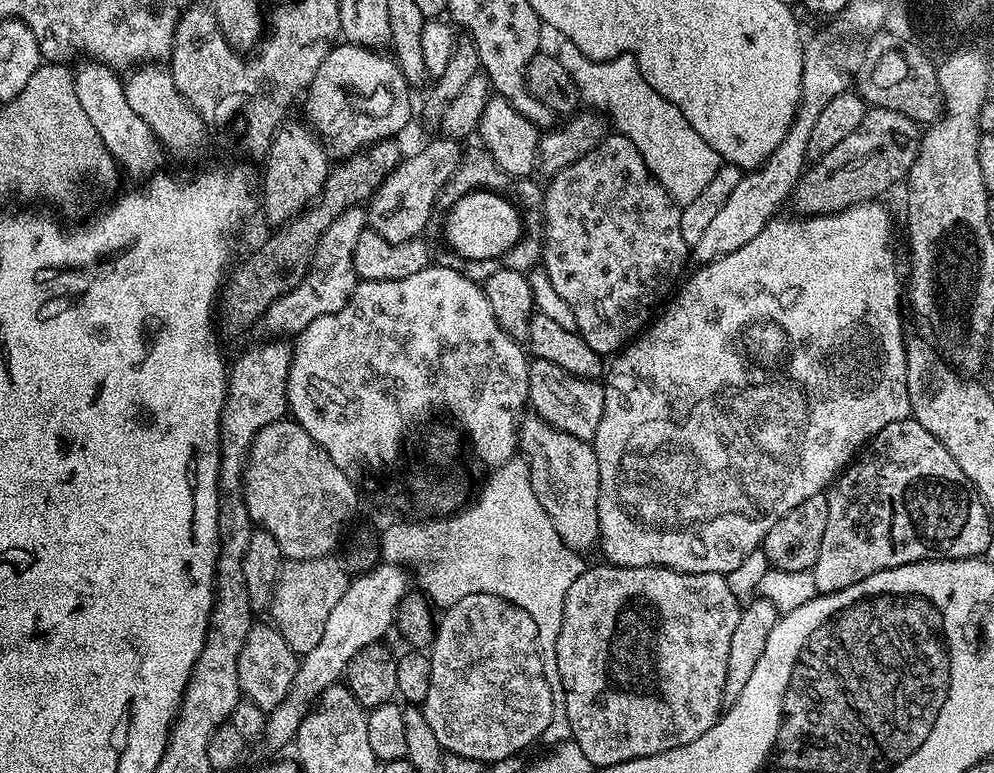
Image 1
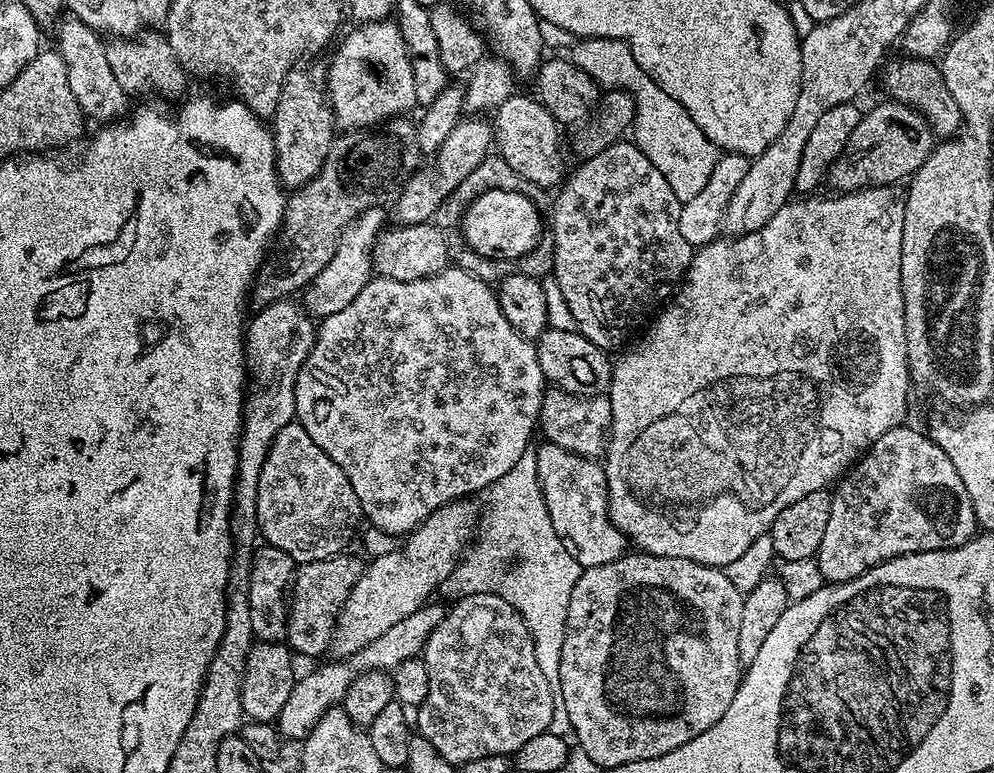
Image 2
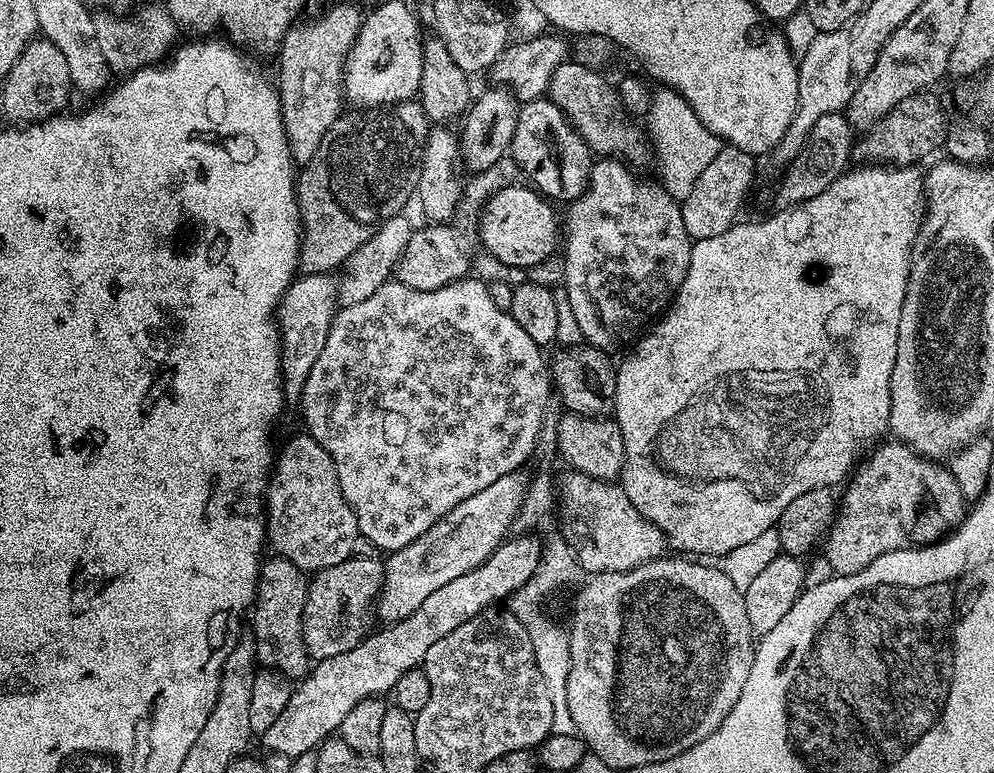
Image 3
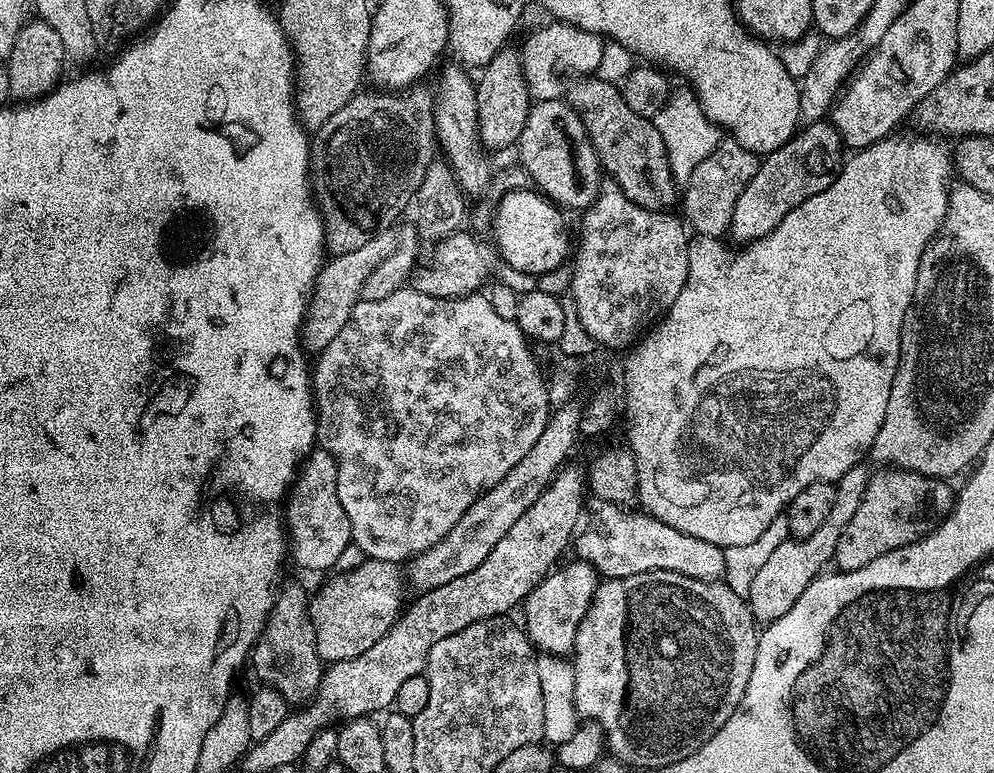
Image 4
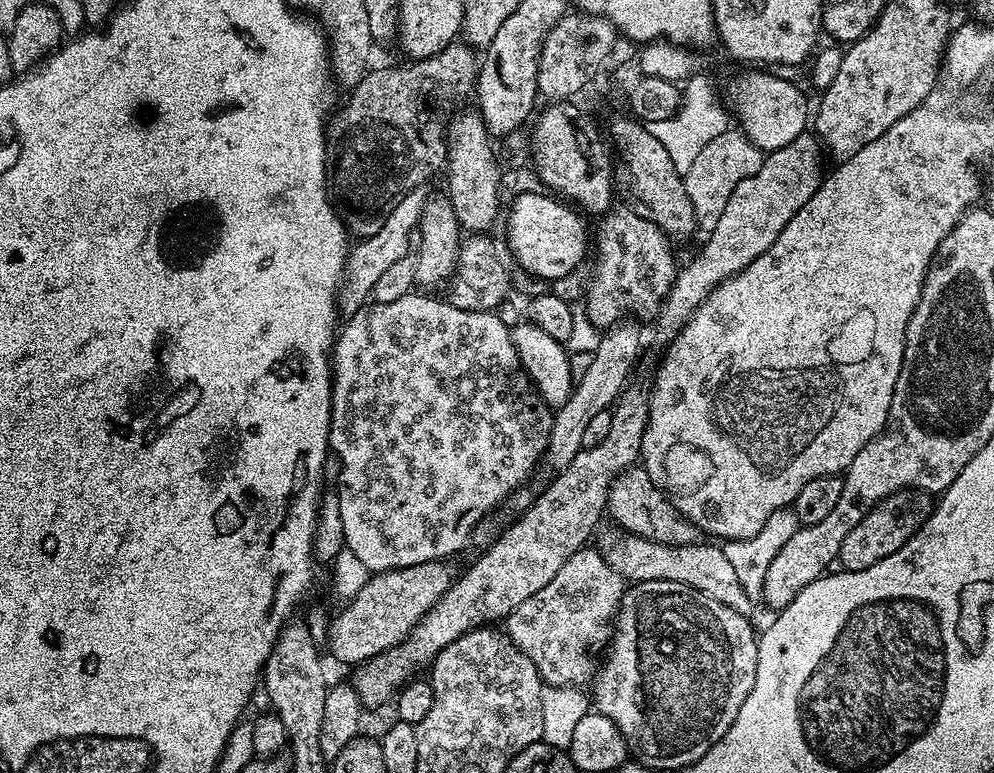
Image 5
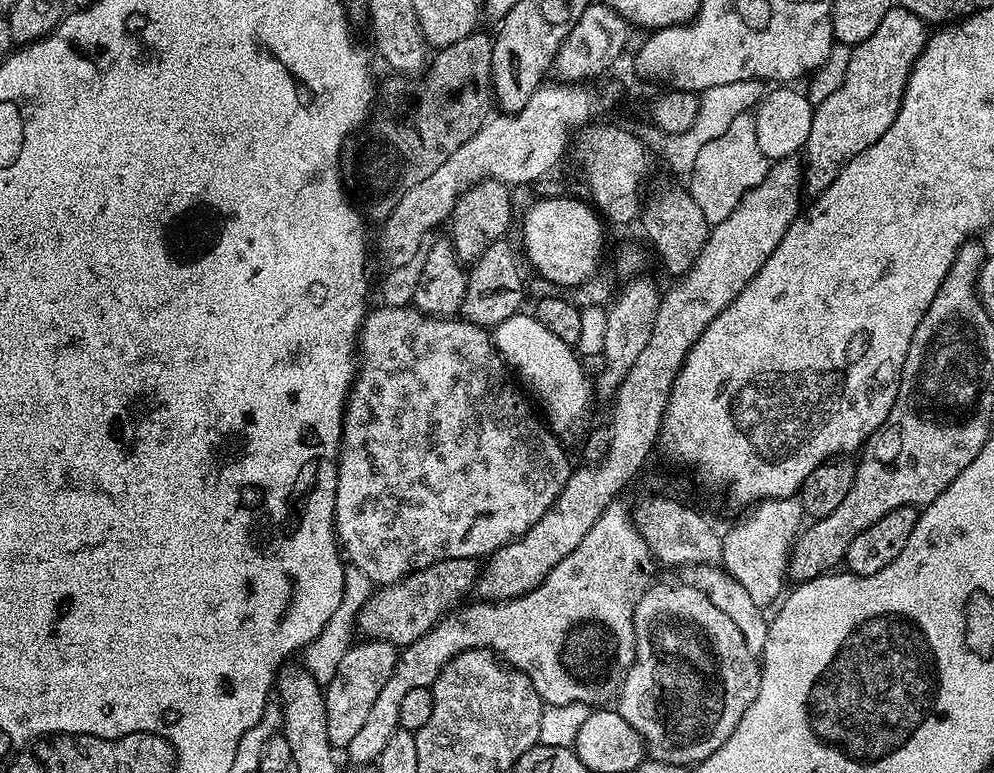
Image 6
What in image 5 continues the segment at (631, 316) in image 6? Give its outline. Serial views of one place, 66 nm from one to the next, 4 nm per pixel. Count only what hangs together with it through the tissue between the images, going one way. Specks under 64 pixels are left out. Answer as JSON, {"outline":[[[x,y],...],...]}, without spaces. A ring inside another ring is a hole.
{"outline":[[[621,322],[612,325],[601,335],[598,342],[598,350],[590,353],[588,365],[584,373],[579,373],[572,392],[568,395],[568,401],[555,409],[552,417],[552,429],[548,439],[548,451],[546,453],[546,464],[552,470],[565,468],[580,453],[582,448],[582,437],[584,437],[586,426],[590,418],[594,418],[600,411],[609,410],[624,393],[629,383],[628,375],[640,356],[640,328],[636,322]]]}

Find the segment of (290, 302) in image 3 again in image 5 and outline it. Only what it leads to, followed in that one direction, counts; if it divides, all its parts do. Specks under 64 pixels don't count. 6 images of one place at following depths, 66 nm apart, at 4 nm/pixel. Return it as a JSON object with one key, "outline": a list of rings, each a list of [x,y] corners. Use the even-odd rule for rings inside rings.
{"outline":[[[419,187],[410,194],[406,194],[406,198],[402,198],[402,202],[398,202],[394,210],[390,210],[390,218],[386,218],[386,223],[382,225],[382,230],[378,230],[378,234],[363,237],[359,242],[351,245],[348,262],[344,266],[344,278],[338,293],[338,312],[341,317],[353,316],[357,310],[369,303],[370,294],[378,278],[382,278],[384,271],[390,270],[390,266],[394,266],[398,258],[409,255],[420,226],[420,215],[424,209],[426,199],[424,191],[423,187]]]}

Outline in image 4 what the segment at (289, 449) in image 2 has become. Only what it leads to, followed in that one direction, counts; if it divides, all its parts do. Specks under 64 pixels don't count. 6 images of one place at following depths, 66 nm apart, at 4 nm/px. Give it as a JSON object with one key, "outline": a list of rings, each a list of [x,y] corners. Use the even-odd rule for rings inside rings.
{"outline":[[[322,450],[310,456],[299,469],[286,504],[286,528],[291,555],[294,554],[300,567],[310,572],[322,572],[328,569],[331,571],[336,566],[339,555],[351,547],[350,520],[338,500],[336,460],[327,452]]]}

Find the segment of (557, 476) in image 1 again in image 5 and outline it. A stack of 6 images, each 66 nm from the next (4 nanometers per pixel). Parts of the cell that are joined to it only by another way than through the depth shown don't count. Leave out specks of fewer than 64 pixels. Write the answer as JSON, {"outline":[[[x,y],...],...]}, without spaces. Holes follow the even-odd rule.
{"outline":[[[619,534],[620,536],[612,536],[608,540],[608,545],[602,548],[604,553],[604,561],[618,573],[623,576],[625,581],[639,582],[642,580],[665,580],[666,582],[682,582],[686,586],[690,586],[699,592],[706,592],[710,598],[714,598],[718,602],[722,602],[724,606],[730,606],[730,610],[734,610],[738,614],[748,616],[751,608],[754,608],[754,601],[748,597],[746,590],[742,590],[742,582],[738,582],[738,574],[734,570],[734,566],[730,566],[723,547],[715,548],[712,544],[703,544],[697,542],[694,544],[659,544],[653,540],[647,540],[641,536],[633,534]]]}

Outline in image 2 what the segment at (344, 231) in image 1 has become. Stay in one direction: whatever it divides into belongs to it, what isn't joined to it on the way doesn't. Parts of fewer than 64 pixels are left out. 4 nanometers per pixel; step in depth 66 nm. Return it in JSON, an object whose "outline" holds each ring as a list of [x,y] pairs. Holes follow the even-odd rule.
{"outline":[[[377,206],[362,213],[356,219],[356,223],[351,224],[341,236],[334,250],[334,258],[330,258],[330,263],[322,269],[322,274],[318,274],[318,278],[314,278],[304,289],[302,300],[313,317],[323,318],[330,314],[338,314],[338,310],[350,306],[350,302],[354,302],[354,298],[358,298],[358,294],[362,294],[369,280],[373,279],[372,251],[376,239],[386,228],[384,211],[383,207]]]}

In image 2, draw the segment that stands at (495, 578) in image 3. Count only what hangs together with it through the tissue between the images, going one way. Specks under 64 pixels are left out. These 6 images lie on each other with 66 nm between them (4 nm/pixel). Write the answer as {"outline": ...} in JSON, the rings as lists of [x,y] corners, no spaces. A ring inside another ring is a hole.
{"outline":[[[435,602],[424,604],[410,618],[402,618],[402,622],[390,626],[386,634],[374,638],[362,650],[358,650],[353,656],[333,659],[333,664],[324,664],[313,672],[308,672],[299,677],[290,690],[290,698],[286,698],[286,706],[282,706],[282,714],[278,721],[278,731],[285,741],[303,741],[305,736],[314,730],[314,726],[326,714],[329,708],[335,708],[343,701],[344,696],[350,690],[356,676],[362,676],[365,672],[388,672],[397,668],[402,662],[415,660],[423,653],[430,634],[442,622],[445,609],[440,609]]]}

